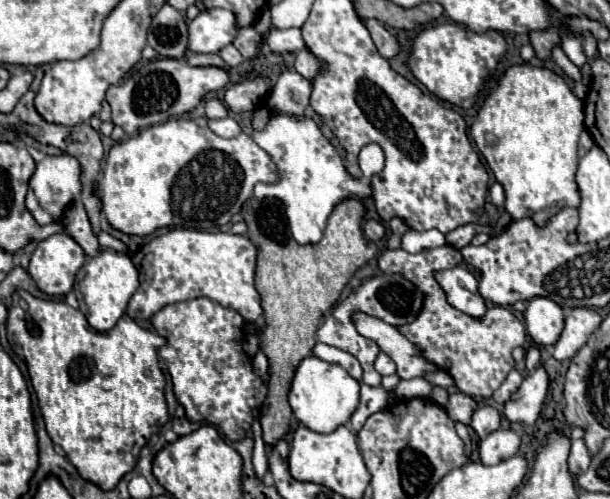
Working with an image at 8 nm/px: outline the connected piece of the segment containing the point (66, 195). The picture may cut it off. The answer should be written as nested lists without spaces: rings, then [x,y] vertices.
[[[48,155],[38,165],[28,183],[34,191],[48,195],[46,207],[28,209],[40,225],[60,221],[64,209],[80,191],[80,163],[70,155]]]

